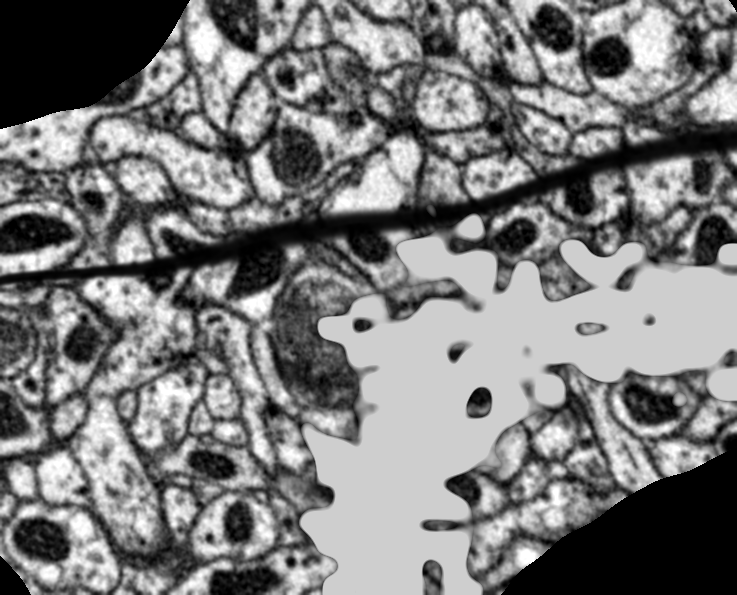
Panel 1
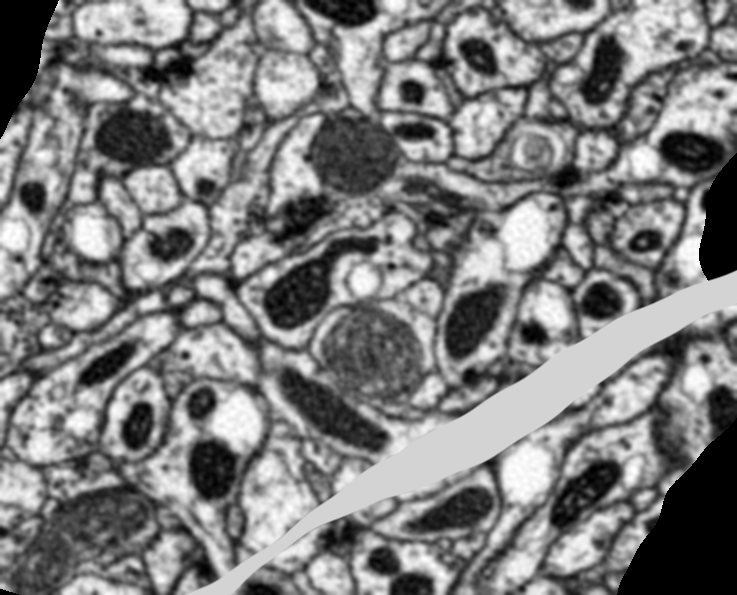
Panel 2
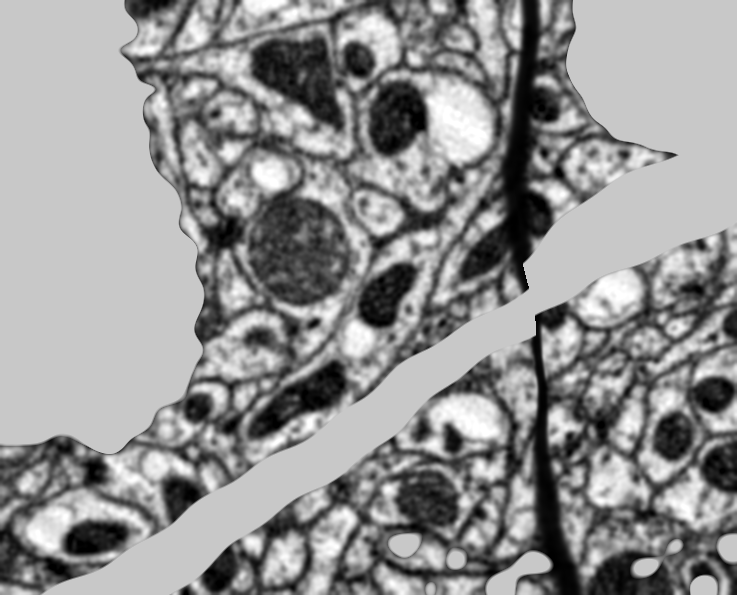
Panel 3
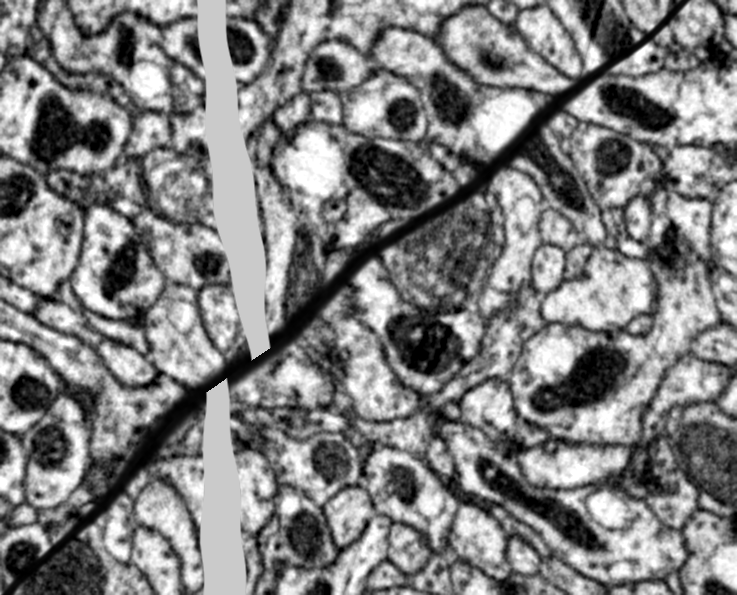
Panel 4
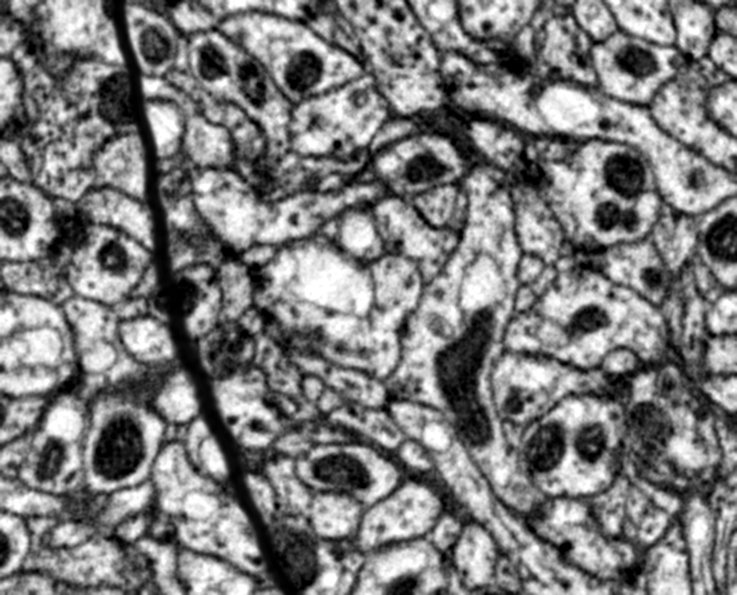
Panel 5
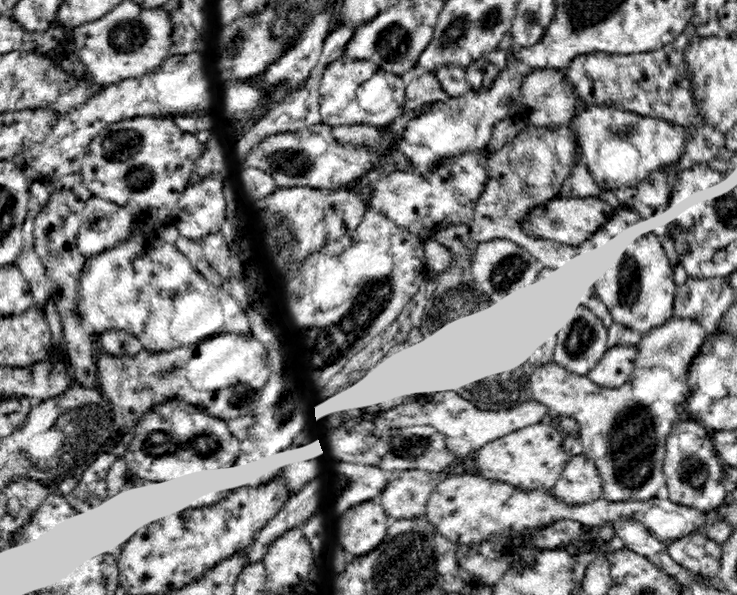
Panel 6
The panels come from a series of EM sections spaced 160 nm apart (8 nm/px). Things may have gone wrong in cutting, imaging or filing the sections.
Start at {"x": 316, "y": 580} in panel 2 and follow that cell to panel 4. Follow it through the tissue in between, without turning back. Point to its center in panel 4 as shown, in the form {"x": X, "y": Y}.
{"x": 638, "y": 215}

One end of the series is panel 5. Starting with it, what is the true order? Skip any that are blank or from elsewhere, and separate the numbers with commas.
5, 6, 2, 4, 1, 3

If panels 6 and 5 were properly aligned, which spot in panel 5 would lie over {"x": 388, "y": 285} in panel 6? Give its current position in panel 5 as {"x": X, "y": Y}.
{"x": 306, "y": 304}

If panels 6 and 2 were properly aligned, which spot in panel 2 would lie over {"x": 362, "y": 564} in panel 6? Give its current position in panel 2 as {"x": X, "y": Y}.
{"x": 124, "y": 177}

